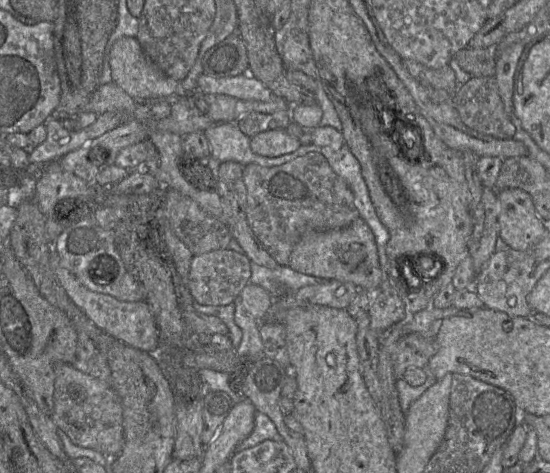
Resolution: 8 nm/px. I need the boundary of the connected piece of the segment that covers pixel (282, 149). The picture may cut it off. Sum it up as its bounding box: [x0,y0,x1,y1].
[250,129,301,157]

